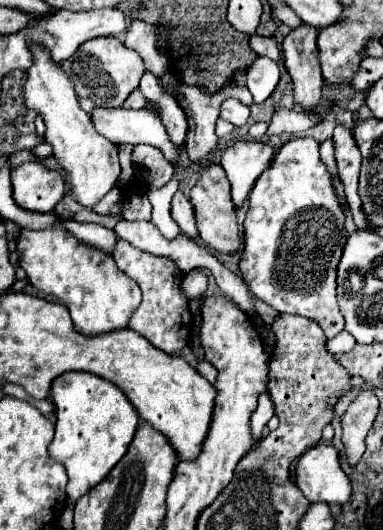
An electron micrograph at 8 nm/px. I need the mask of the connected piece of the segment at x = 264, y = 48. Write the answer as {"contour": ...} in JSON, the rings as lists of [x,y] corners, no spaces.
{"contour":[[[254,35],[252,37],[252,49],[258,55],[270,57],[272,61],[278,61],[280,59],[280,49],[278,49],[278,45],[276,45],[276,41],[272,37],[258,37],[258,35]]]}

